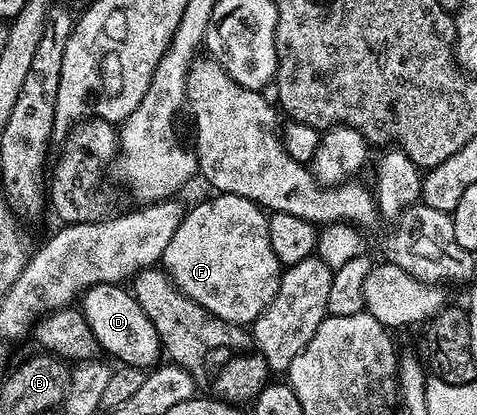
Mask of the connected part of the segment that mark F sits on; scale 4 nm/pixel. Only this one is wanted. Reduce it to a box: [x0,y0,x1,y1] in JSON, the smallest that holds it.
[161,193,281,327]

